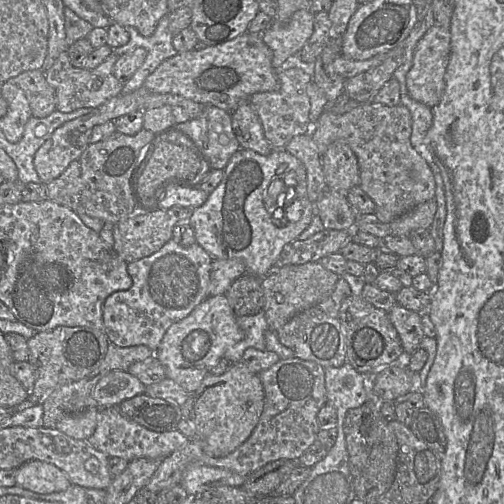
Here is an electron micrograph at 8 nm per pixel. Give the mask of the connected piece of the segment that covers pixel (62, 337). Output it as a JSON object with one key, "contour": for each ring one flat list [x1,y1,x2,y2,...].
{"contour":[[60,326,37,332,27,339,28,361,36,369,36,381,28,397,29,404,41,403,58,387,83,379,91,374,105,357,109,340,104,330,87,327]]}

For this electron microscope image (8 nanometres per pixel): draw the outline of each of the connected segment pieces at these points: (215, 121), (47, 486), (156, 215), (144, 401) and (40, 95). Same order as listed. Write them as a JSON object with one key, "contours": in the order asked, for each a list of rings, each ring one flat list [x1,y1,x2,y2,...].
{"contours":[[[205,105,203,112,197,118,174,125,174,131,178,130,190,138,211,171,223,170,232,155,241,148,232,128,231,114,221,108]],[[31,460,16,469,16,485,40,494,66,490,72,483,55,465]],[[173,206,168,209,160,209,156,212,144,214,136,212,113,226,114,250,127,263,150,256,158,251,166,242,172,239,174,226,180,220,189,220,193,208]],[[145,393,124,400,117,407,126,418,156,432,177,429,183,418,175,400,152,397]],[[29,70,10,78,2,84,1,94,9,104,19,90,25,93,32,116,45,118,56,110,55,90,42,70]]]}

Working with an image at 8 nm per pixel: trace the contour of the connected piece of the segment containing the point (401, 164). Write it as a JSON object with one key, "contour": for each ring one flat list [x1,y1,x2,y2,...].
{"contour":[[362,103,358,107,337,114,325,110,314,124,310,136,322,156,336,140,344,140,358,161,360,187,375,203,380,223,389,224,416,206,435,198,436,182,427,161,412,146,412,119,402,104]]}

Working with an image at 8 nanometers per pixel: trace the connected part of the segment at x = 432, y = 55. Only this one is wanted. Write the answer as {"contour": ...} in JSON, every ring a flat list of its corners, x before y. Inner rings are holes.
{"contour":[[434,21,434,24,418,41,414,49,412,66,406,76,410,97,431,108,440,102,445,89,445,73,451,52,450,26,451,23,441,24]]}

